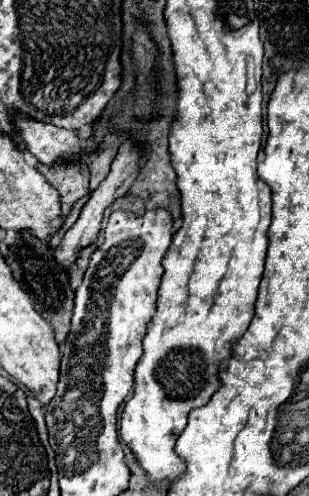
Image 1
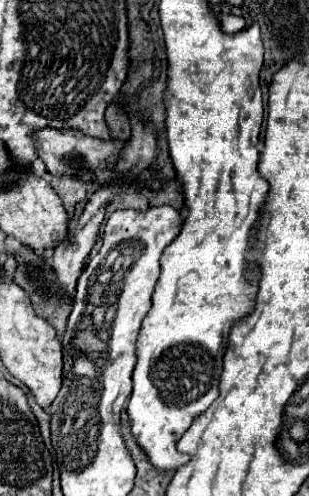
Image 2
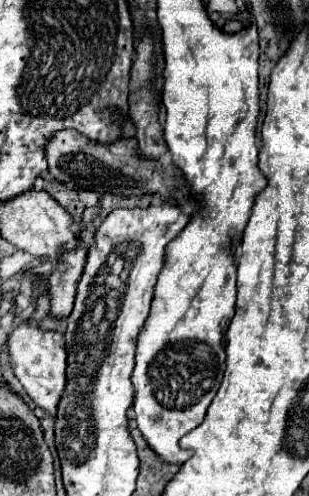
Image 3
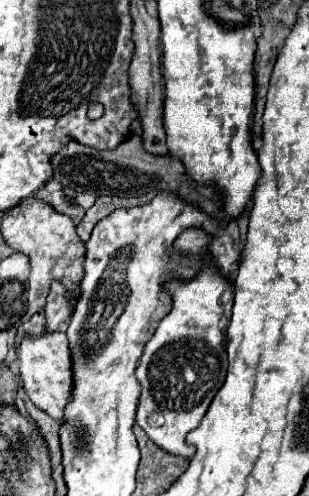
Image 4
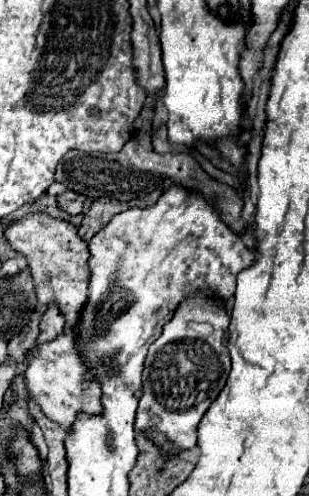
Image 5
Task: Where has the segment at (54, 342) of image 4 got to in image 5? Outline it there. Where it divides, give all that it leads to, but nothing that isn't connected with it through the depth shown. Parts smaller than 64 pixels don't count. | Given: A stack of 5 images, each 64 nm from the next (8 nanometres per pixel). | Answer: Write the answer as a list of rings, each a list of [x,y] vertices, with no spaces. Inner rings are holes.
[[[60,334],[52,342],[38,344],[32,350],[32,358],[24,372],[30,398],[36,400],[36,404],[50,420],[64,428],[70,428],[74,424],[74,418],[80,410],[88,414],[100,412],[100,384],[88,380],[88,372],[84,370],[84,366],[86,364],[74,346],[74,338],[70,334]]]

